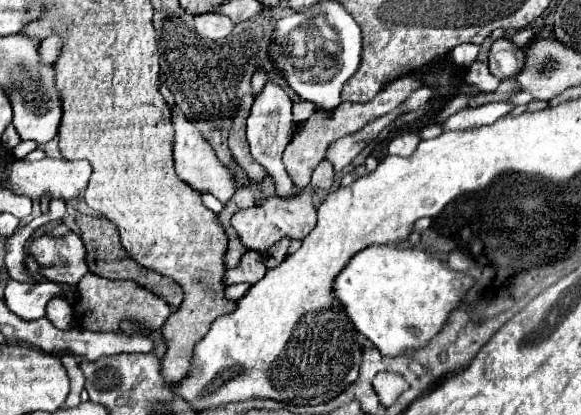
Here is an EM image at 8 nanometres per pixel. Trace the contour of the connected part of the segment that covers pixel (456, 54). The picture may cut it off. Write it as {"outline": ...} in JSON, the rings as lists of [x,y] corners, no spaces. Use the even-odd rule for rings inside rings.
{"outline":[[[463,43],[463,45],[457,45],[451,51],[451,63],[457,65],[457,67],[467,69],[467,67],[471,67],[477,61],[477,55],[479,55],[479,47],[477,45]]]}

